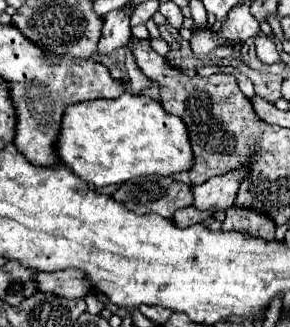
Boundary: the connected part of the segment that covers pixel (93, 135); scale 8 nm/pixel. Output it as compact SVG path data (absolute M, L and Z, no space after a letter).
M124 93L116 99L96 99L68 107L58 141L60 159L86 183L120 185L142 175L172 175L194 165L186 123L164 111L160 101Z

